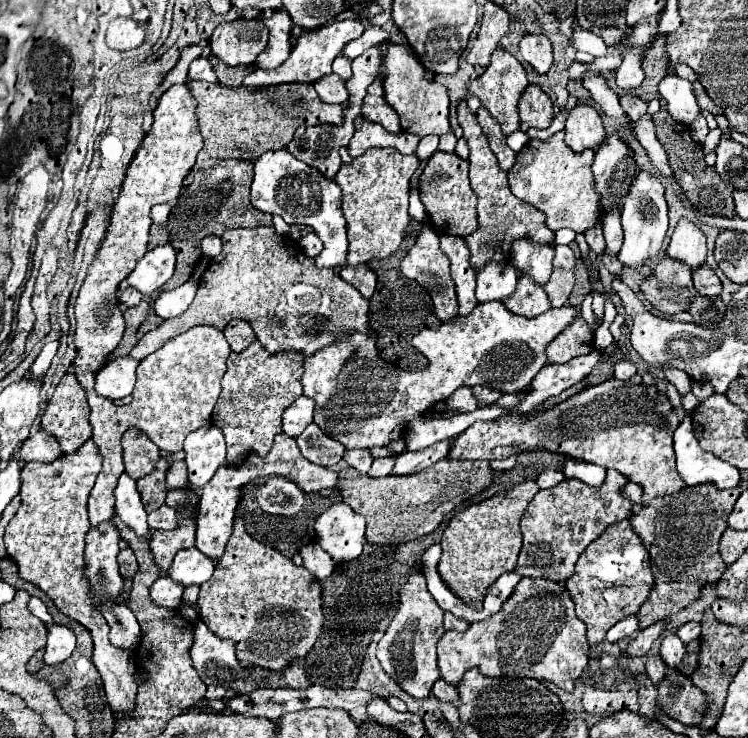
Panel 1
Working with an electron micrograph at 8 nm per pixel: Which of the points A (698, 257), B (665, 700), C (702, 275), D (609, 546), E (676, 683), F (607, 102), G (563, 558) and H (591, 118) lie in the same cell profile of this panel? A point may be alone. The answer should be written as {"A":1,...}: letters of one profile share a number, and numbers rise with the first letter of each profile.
{"A":1,"B":2,"C":3,"D":4,"E":2,"F":5,"G":6,"H":7}

